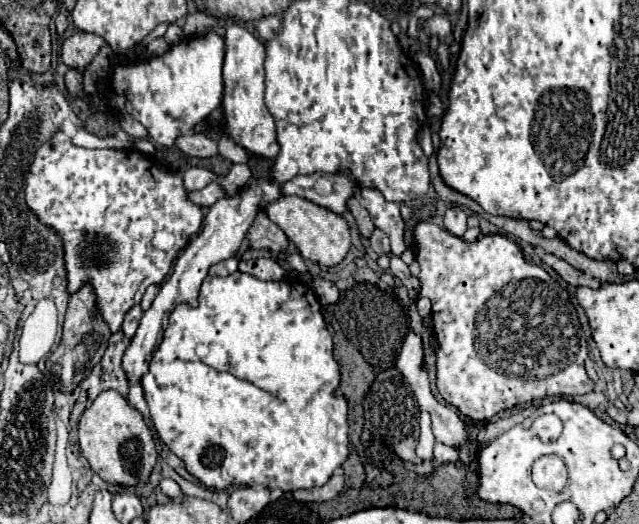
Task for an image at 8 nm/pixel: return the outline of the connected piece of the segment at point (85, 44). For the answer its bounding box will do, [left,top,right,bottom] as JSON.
[62,32,104,70]

